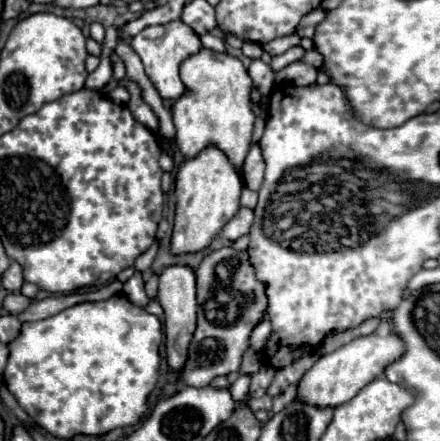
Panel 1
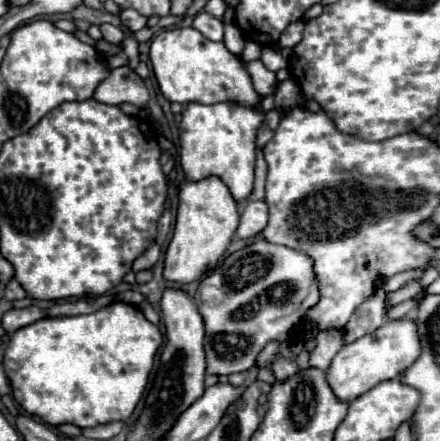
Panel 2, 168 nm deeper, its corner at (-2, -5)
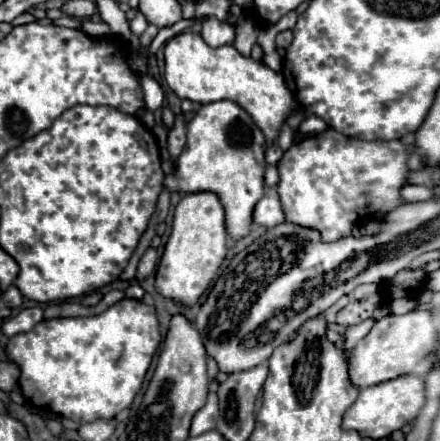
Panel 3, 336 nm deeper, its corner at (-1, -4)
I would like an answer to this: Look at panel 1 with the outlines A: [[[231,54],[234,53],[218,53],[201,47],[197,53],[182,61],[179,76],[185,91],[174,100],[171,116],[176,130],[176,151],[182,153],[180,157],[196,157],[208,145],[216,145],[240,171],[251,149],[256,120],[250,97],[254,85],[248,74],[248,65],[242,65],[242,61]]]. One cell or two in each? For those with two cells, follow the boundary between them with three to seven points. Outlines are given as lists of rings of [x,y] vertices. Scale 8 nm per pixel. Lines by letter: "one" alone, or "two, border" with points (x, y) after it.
A: one

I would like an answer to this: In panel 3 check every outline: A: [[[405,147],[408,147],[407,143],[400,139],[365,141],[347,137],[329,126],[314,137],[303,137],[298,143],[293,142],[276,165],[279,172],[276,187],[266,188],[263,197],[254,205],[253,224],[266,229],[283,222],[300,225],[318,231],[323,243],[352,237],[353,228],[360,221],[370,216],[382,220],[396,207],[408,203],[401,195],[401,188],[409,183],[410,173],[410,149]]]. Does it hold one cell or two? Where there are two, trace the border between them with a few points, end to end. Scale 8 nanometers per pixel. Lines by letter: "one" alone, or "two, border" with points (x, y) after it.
A: two, border (276, 187), (280, 204), (285, 221)

